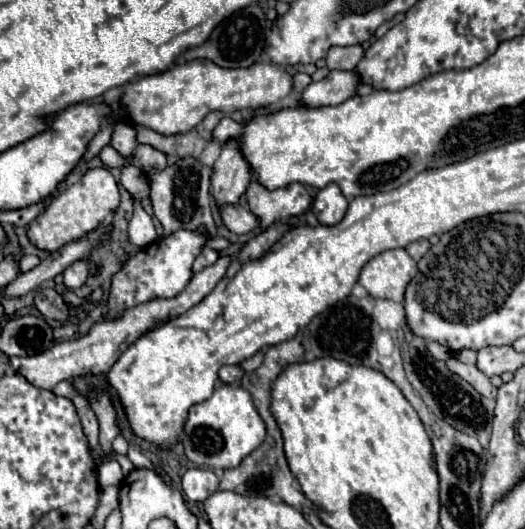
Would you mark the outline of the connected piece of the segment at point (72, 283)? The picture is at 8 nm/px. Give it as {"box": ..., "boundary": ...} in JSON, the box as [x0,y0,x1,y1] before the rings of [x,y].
{"box":[64,260,90,290],"boundary":[[[78,260],[78,264],[72,264],[64,272],[64,288],[66,290],[78,290],[80,286],[84,286],[88,272],[90,272],[88,260]]]}

